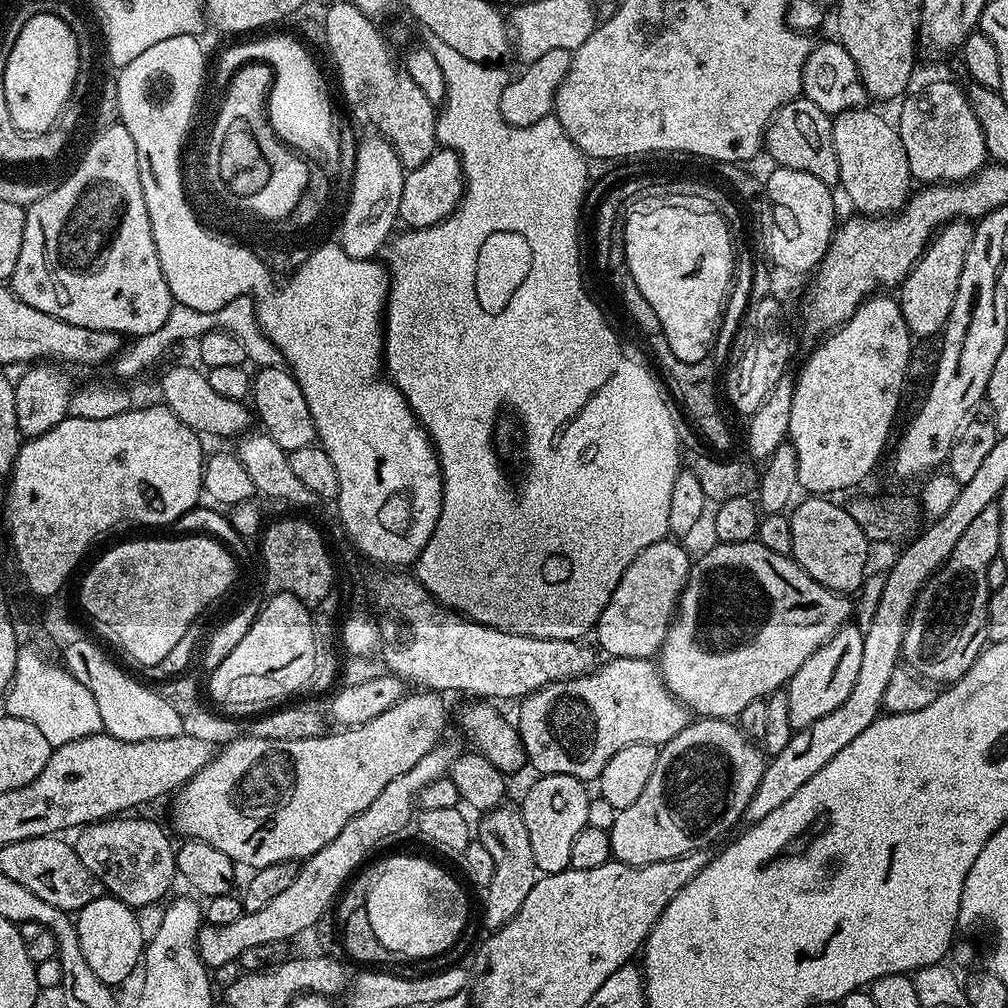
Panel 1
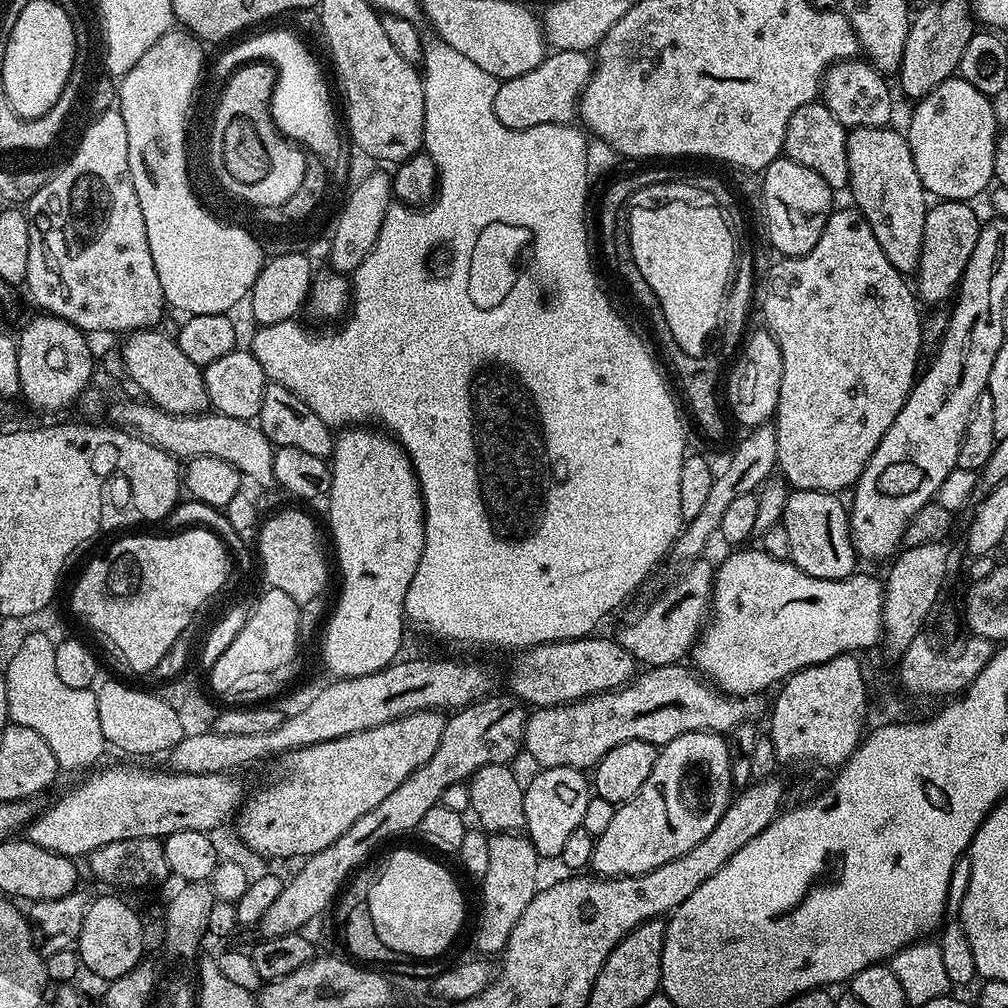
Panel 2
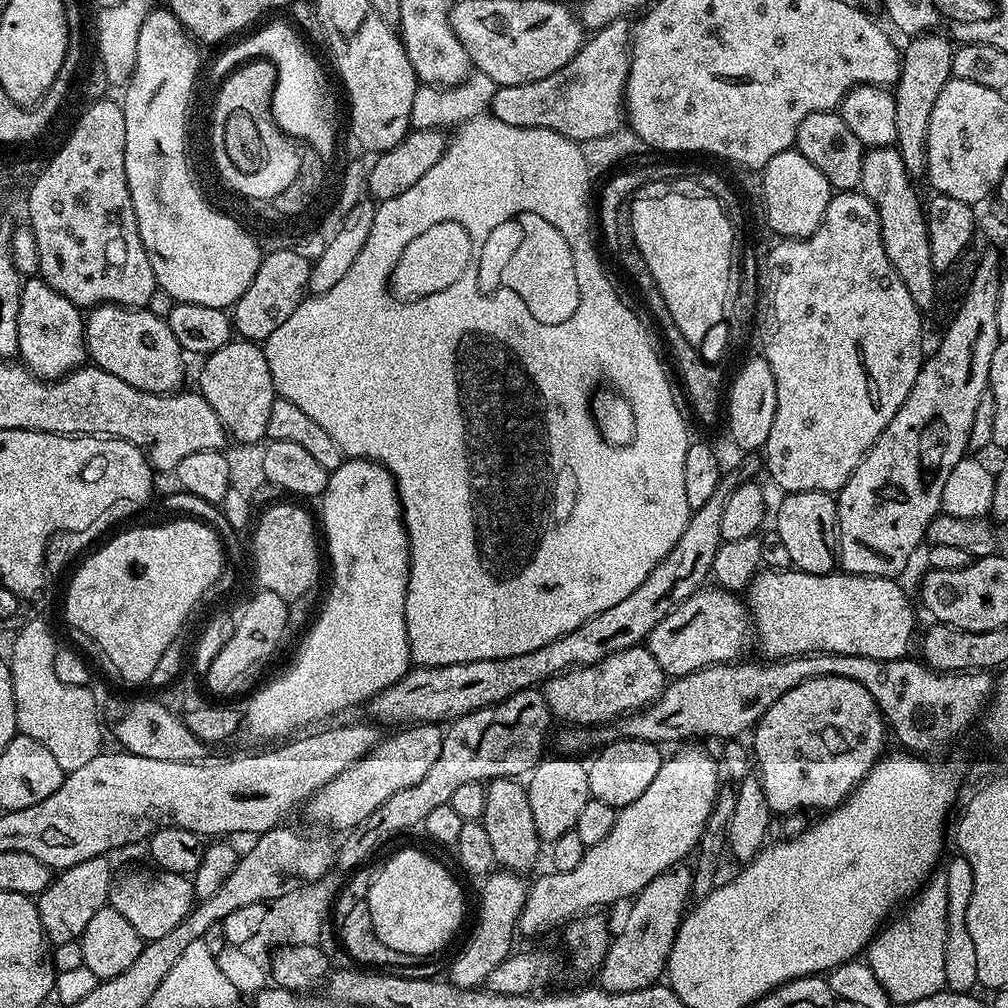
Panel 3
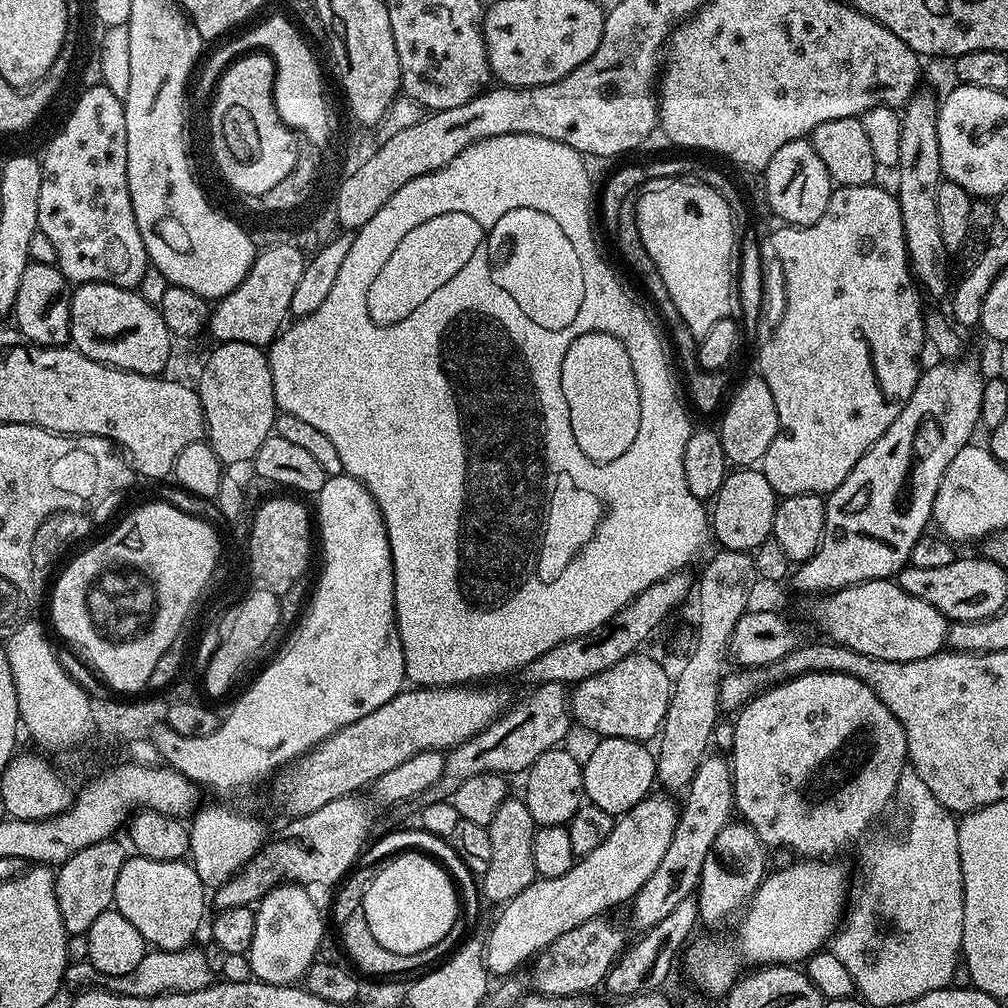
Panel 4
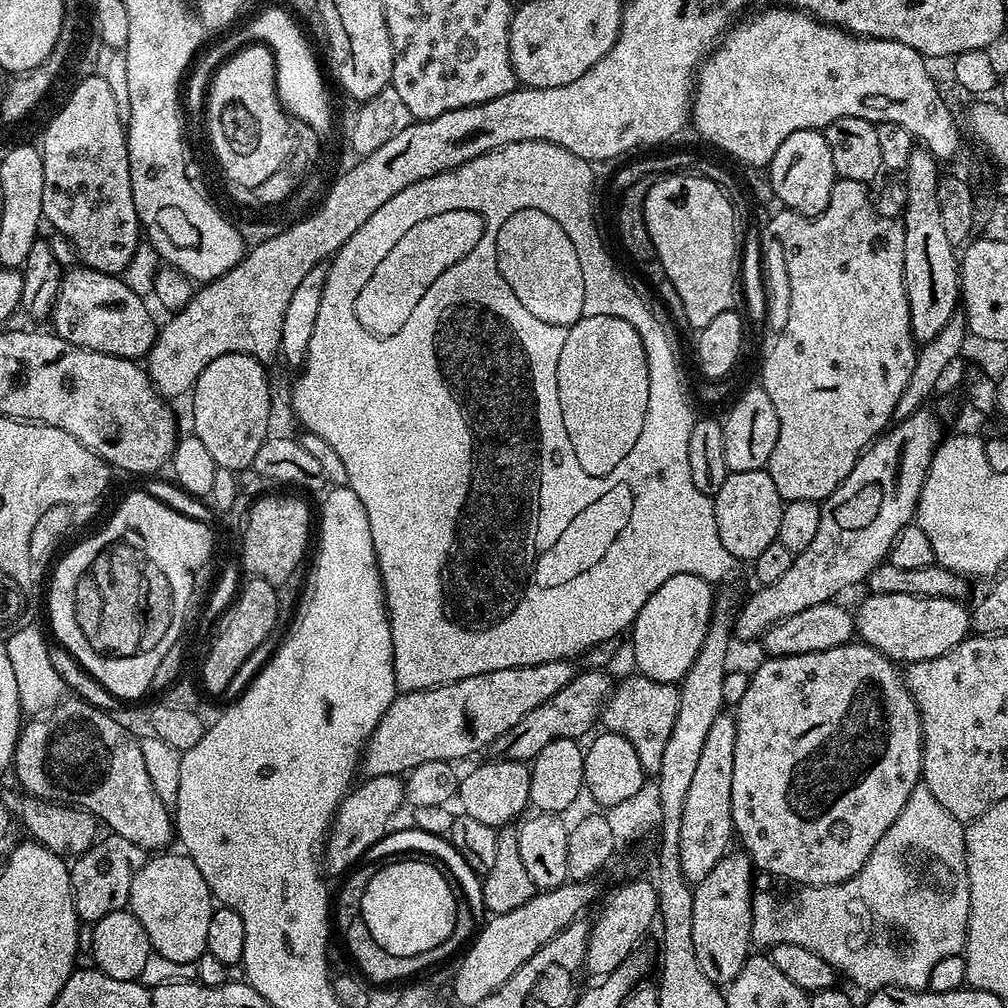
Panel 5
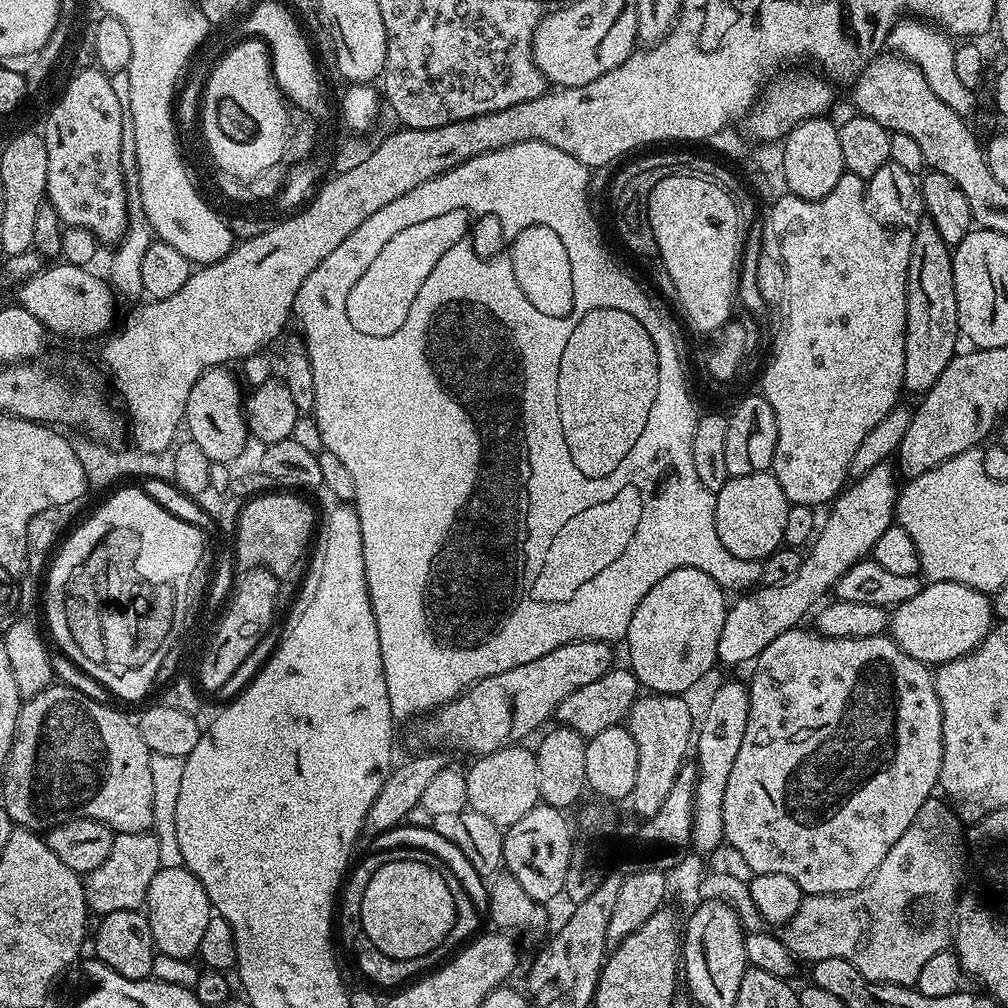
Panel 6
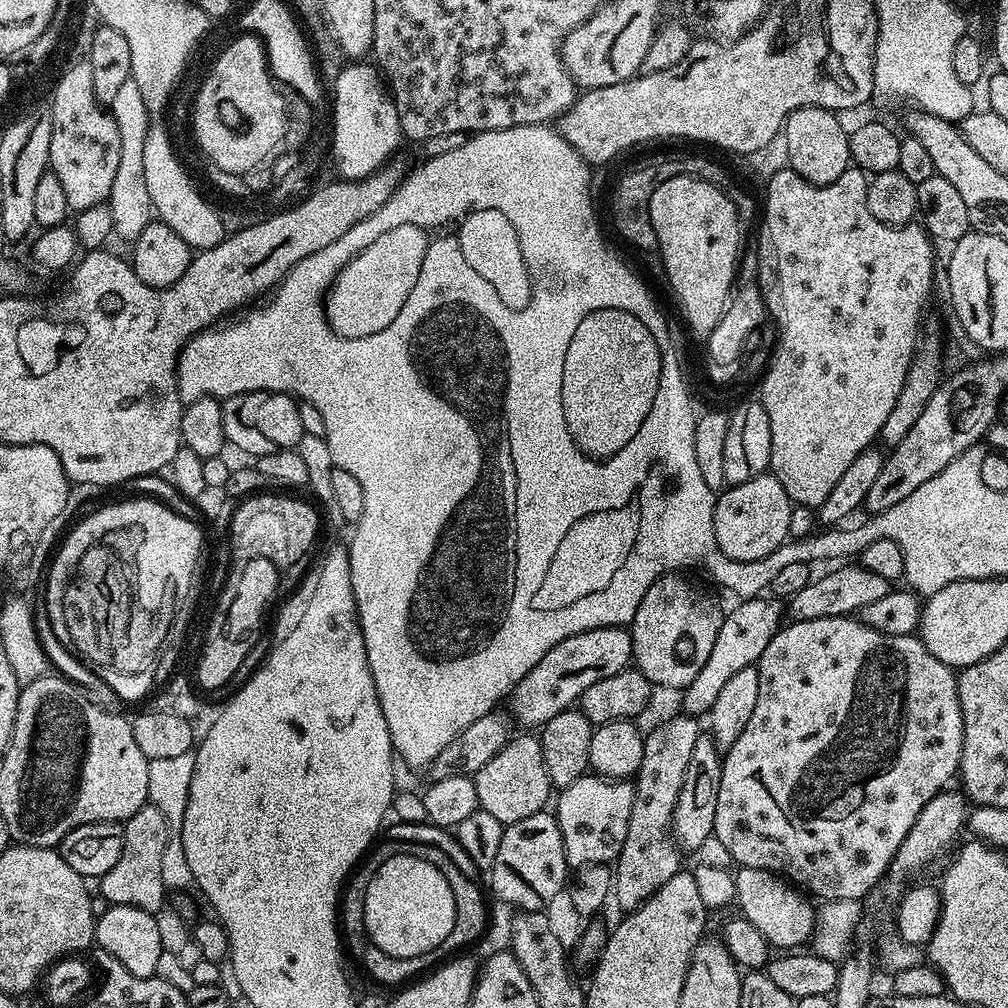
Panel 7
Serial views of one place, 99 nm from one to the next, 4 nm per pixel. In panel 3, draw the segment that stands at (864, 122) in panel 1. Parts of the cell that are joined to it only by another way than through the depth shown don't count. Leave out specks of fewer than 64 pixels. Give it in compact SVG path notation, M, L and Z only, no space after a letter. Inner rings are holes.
M871 148L863 158L862 178L860 179L860 190L875 204L879 212L879 222L882 226L883 246L886 247L886 256L890 259L890 264L894 266L895 272L902 282L905 283L906 290L910 293L910 298L922 312L930 312L934 307L935 288L938 273L933 266L932 255L930 254L928 225L924 206L917 192L914 190L912 177L902 162L899 149L891 148Z

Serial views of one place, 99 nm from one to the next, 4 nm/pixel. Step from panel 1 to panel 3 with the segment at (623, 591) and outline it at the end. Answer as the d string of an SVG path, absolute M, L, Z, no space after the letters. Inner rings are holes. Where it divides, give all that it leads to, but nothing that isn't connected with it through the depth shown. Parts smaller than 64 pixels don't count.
M719 586L702 587L690 594L686 602L674 606L674 610L654 626L646 641L650 654L654 654L668 678L697 672L708 664L739 661L751 644L754 644L754 625L745 601Z

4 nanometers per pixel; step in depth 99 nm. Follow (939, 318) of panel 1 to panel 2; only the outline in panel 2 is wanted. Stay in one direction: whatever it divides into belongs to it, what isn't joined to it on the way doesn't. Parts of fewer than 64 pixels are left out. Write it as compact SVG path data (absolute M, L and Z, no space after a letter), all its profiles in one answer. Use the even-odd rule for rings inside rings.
M940 200L928 209L922 233L921 258L914 273L914 291L925 305L943 305L944 299L948 295L949 299L959 289L970 254L974 254L974 246L978 246L982 227L982 220L976 217L972 207L967 200Z

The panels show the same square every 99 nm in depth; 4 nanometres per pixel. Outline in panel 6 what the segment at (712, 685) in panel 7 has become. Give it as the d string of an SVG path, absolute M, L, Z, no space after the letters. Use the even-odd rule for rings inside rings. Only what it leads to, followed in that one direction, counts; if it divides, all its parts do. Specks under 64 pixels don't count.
M888 462L874 466L874 470L853 479L840 495L831 501L827 509L828 517L825 520L823 517L798 575L782 586L753 587L736 598L736 601L731 601L725 614L721 637L718 639L716 659L721 665L747 665L755 661L756 657L762 654L762 650L766 650L766 646L770 646L770 642L778 638L778 634L786 634L797 627L803 621L800 619L811 610L812 603L827 592L829 595L835 589L838 578L842 578L842 574L846 574L850 566L871 553L874 542L878 542L882 535L882 530L886 530L894 522L894 509L898 499L896 480L898 481L897 473Z

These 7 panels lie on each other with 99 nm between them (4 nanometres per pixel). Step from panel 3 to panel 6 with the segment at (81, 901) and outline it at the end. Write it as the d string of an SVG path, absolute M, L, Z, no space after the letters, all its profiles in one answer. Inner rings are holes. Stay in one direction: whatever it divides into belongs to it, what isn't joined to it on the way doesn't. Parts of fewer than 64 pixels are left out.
M155 831L116 832L112 837L110 854L106 860L96 870L83 877L84 897L89 913L102 917L114 914L118 910L134 912L143 909L150 882L160 869L158 838Z

